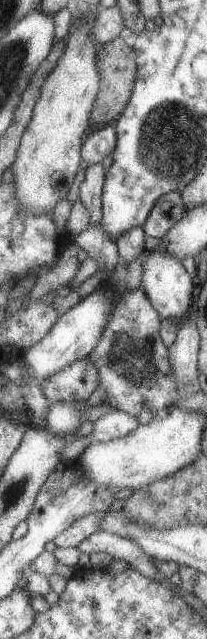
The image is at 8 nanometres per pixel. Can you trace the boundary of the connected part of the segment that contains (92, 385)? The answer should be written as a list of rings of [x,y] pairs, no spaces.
[[[87,357],[61,369],[45,383],[41,383],[41,389],[49,402],[56,401],[85,401],[100,387],[101,377],[97,363]]]

